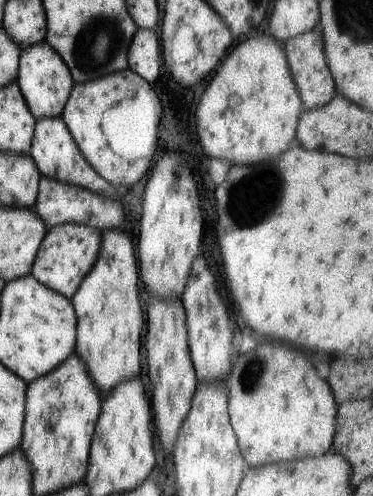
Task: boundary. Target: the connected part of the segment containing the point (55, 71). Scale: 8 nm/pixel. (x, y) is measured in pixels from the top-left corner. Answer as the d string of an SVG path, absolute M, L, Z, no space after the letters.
M45 41L37 42L29 48L22 48L16 81L21 89L21 94L25 96L25 102L27 102L31 114L37 120L61 118L71 90L73 90L73 85L76 83L69 68L67 68L67 64Z

